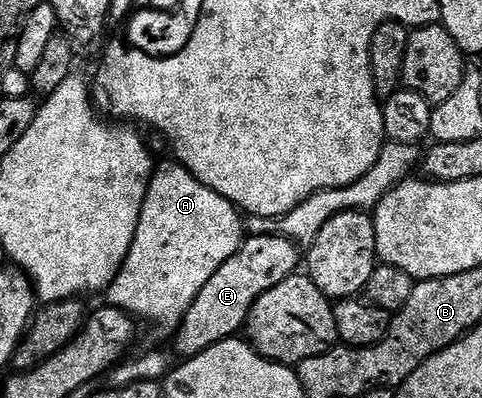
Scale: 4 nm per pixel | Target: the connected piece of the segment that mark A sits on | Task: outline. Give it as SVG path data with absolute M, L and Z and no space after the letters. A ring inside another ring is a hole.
M159 163L154 169L154 177L150 180L148 194L140 210L140 222L136 226L128 258L104 296L105 299L110 299L107 300L109 307L124 310L129 316L139 321L147 320L158 328L174 330L182 323L192 302L196 302L196 294L204 290L208 278L212 278L212 274L216 274L216 270L220 270L220 266L224 266L224 262L228 262L228 258L232 258L232 254L236 254L236 250L242 245L244 216L232 202L228 202L228 198L204 186L204 182L197 180L181 164L169 163Z

